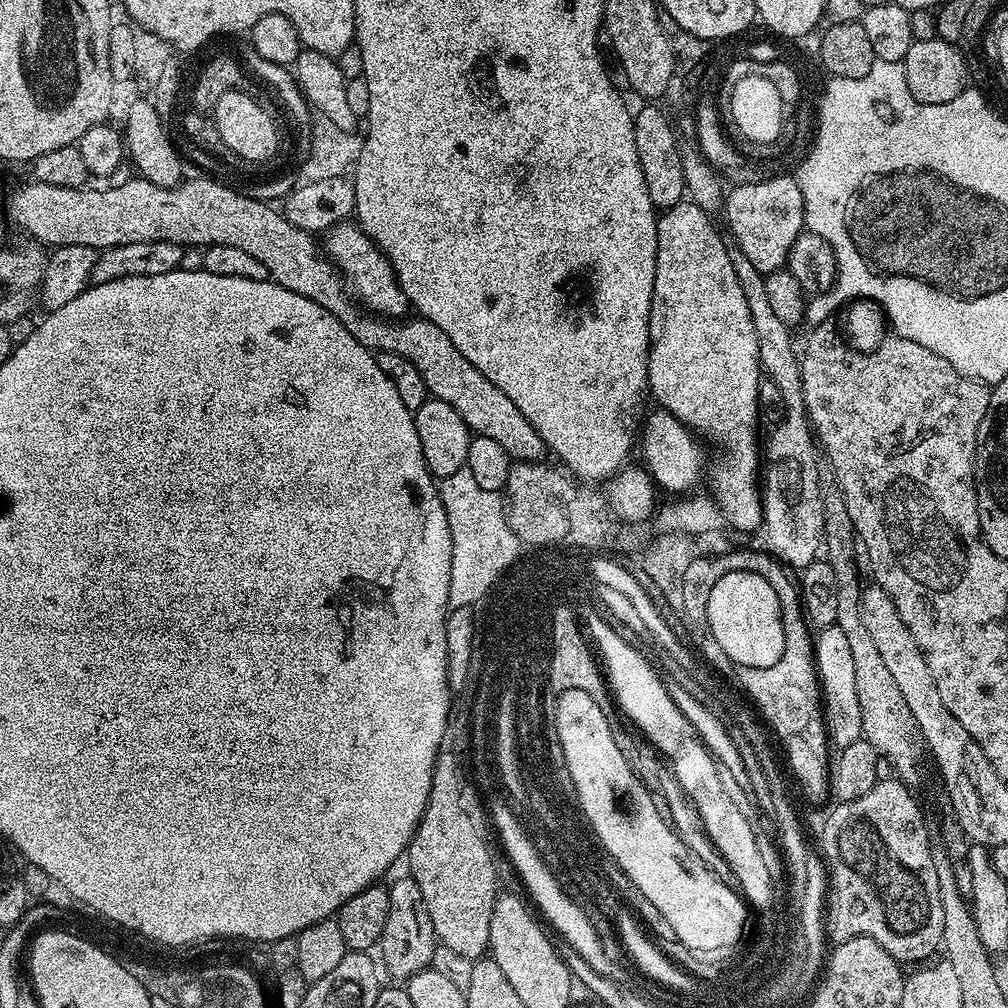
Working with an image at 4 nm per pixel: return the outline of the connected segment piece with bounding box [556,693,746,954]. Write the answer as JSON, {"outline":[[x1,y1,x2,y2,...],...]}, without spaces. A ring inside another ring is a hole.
{"outline":[[566,694,556,707,556,726,558,742,561,743,563,767,568,767,568,776,576,787,576,804,582,812,588,808,590,822,596,824,596,832,601,832,604,844,620,856,620,864,628,868,631,881,636,880,639,888,644,888,647,896,652,896,652,904,658,905,660,912,667,916,667,931,672,931,686,947,689,953,705,954,710,950,722,950,724,944,732,944,732,939,740,932,740,914,746,909,745,901,736,888,718,882,698,858,678,838,672,825,658,814,658,807,653,799,646,795,644,786,639,785,636,771,622,758,618,742,614,742,613,721,607,715,599,716,596,704,591,704,583,694]]}

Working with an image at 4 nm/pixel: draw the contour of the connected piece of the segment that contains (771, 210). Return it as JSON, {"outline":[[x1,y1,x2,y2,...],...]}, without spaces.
{"outline":[[795,175,772,176,753,183,737,183,723,201,722,216,728,219,727,231,740,244,740,248,756,270,767,274,785,267,790,246,805,231,802,190]]}

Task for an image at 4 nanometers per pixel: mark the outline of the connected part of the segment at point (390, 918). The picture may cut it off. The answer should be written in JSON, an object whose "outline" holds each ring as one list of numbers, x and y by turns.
{"outline":[[404,874,401,880,390,884,388,894,389,914,386,915,385,929,382,930,378,943,379,959,382,961,383,971,388,971,396,979,393,981,407,982,412,975,427,969,433,963,432,955,438,949,438,941,430,922,430,914,426,914,426,902,422,902,422,890,418,890,418,882,414,882,411,875]]}

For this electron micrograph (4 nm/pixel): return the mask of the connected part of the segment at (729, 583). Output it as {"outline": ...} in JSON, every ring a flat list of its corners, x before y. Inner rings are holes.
{"outline":[[735,572,718,578,708,599,707,631,714,634,733,665,741,668,774,666,774,662,782,658,784,649,784,623,778,594,774,594,762,574]]}

